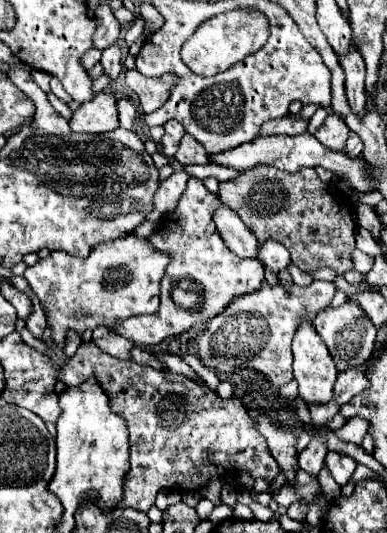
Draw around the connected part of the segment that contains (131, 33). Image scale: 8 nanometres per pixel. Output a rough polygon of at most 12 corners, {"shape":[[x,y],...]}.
{"shape":[[135,19],[127,30],[125,40],[129,46],[141,37],[144,20]]}

